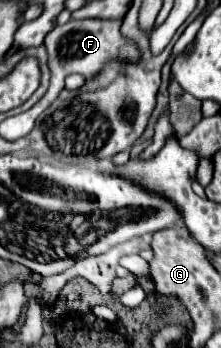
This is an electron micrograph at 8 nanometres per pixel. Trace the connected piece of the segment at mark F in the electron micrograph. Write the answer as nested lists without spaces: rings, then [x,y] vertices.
[[[69,20],[63,26],[57,26],[45,42],[47,54],[49,54],[49,70],[51,70],[51,86],[47,94],[41,98],[39,104],[35,104],[29,112],[33,118],[37,118],[41,112],[53,104],[61,90],[65,88],[65,78],[71,76],[73,72],[81,74],[87,80],[97,78],[103,68],[109,62],[121,62],[121,64],[137,64],[141,60],[141,52],[137,44],[121,34],[121,22],[103,22],[103,20]]]

